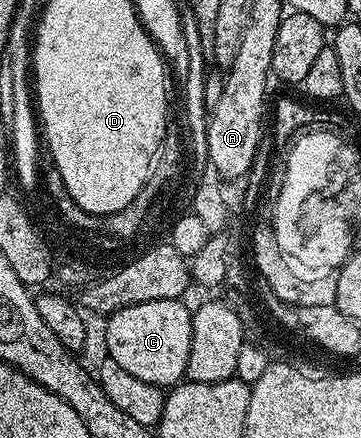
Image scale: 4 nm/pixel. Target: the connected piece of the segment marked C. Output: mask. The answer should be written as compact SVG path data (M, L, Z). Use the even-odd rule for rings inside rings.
M181 299L140 302L109 313L105 355L140 382L152 382L163 390L173 388L186 375L192 346L192 312L182 303Z

